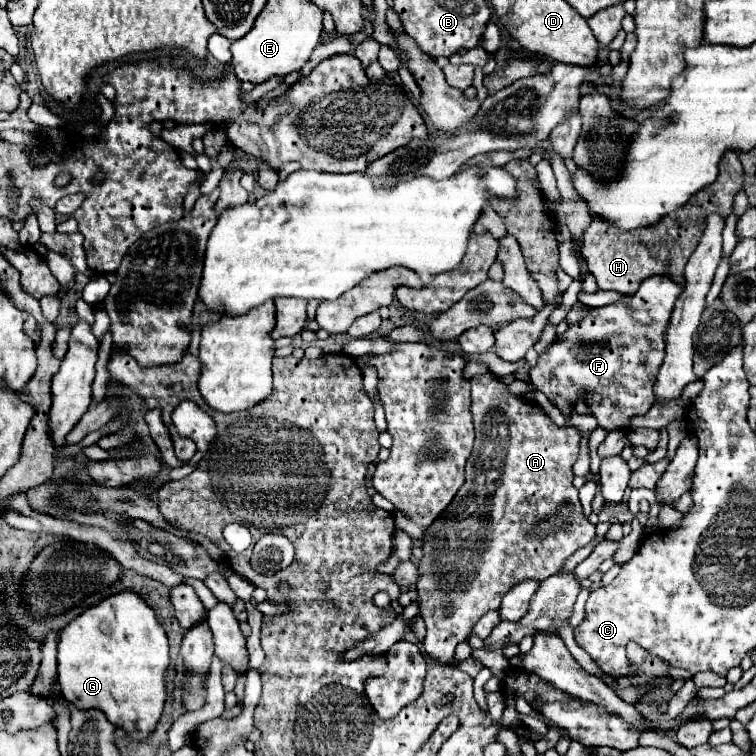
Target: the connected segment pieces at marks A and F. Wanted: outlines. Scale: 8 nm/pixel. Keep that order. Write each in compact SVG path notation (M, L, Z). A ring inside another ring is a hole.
M493 372L475 376L471 382L471 414L475 426L475 446L465 466L465 484L441 512L441 516L423 530L423 558L417 572L417 598L421 618L427 624L423 642L425 652L439 664L451 666L455 646L471 634L475 622L489 610L497 610L501 598L519 584L519 580L545 580L553 576L563 562L595 538L595 526L585 520L573 486L573 464L579 456L579 430L559 428L535 404L507 392ZM477 530L479 536L469 536Z
M653 276L653 278L645 280L645 282L641 282L641 288L639 288L633 296L625 296L625 298L613 302L613 304L607 304L607 306L601 306L601 308L589 310L589 316L585 316L585 318L579 320L577 324L569 326L569 328L563 332L563 336L555 338L555 342L553 342L543 354L539 354L537 364L529 370L529 382L535 386L535 390L543 392L543 394L549 398L549 402L551 402L555 408L559 408L559 412L561 412L563 416L571 416L571 414L575 412L577 402L581 400L581 402L589 408L589 414L597 418L599 426L601 426L605 432L627 430L627 428L629 428L629 422L631 422L633 416L647 414L649 408L653 406L653 400L655 400L655 396L653 396L653 384L655 384L655 378L657 378L657 372L659 372L661 360L663 360L663 356L665 356L665 338L663 338L663 334L665 334L665 330L667 330L669 316L671 316L671 312L673 312L673 304L675 304L675 300L677 300L679 294L681 294L681 286L679 286L677 282L673 282L669 276Z

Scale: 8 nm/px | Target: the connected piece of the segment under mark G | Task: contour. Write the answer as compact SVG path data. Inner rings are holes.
M121 592L111 596L91 610L77 616L59 634L59 690L61 696L79 710L101 710L115 728L121 728L135 742L143 742L155 732L167 702L167 670L169 670L169 642L163 626L157 622L155 612L135 592Z

